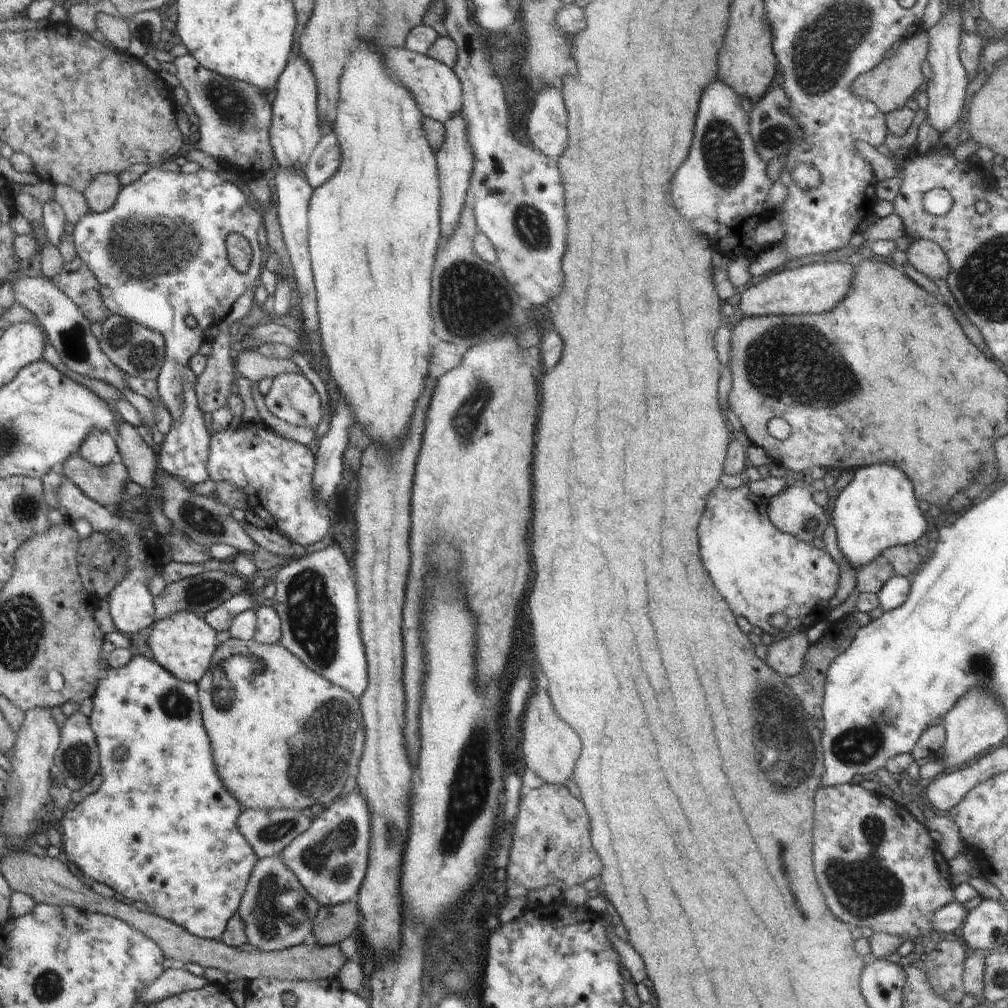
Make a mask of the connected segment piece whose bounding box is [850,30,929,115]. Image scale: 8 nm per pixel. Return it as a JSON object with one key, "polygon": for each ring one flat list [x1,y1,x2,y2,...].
{"polygon":[[924,30,911,37,906,37,900,44,886,54,884,62,880,62,872,70,858,75,851,83,851,93,874,103,885,115,906,106,908,100,922,84,924,76,920,70,927,60,929,51,929,34]]}

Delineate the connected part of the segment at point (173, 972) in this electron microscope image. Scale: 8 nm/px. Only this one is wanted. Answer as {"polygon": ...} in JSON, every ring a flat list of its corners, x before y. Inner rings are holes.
{"polygon":[[183,967,167,969,150,987,139,991,135,1006,140,1004,159,1003,165,998,202,988,210,983,204,976,196,976]]}

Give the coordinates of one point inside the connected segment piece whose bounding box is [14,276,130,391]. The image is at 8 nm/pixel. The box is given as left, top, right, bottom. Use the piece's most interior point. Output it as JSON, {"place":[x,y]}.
{"place":[68,329]}

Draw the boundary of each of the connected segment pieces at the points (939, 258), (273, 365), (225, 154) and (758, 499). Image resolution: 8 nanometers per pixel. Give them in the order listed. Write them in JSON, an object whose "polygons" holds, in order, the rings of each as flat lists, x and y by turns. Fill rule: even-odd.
{"polygons":[[[924,239,910,240,909,243,906,252,909,264,934,282,947,278,950,272,949,260,938,244]],[[248,347,236,357,235,368,238,376,245,376,252,383,282,373,300,373,300,368,291,358,268,358]],[[189,52,185,55,180,55,179,57,176,57,173,63,177,68,175,74,176,78,180,80,182,88,186,90,189,103,192,105,192,108,194,108,194,112,198,116,198,131,195,134,195,139,193,140,193,147,200,150,200,152,204,152,206,156,212,156,212,158,218,160,218,164,223,171,233,172,240,176,241,179,245,180,246,182,248,182,248,180,252,180,253,178,255,179,261,177,265,174,265,172,268,172,268,170,270,170,270,168,274,166,275,152,273,151,272,139,270,138,270,130,272,128,273,120,273,109,272,105,266,101,266,95,264,94,264,92,262,92,262,90,260,90,258,87,251,85,250,83,232,80,230,77,222,76,220,73,207,69,199,61,197,61]],[[720,482,716,490,706,500,706,512,698,526,700,536,700,556,702,562,714,580,718,592,726,598,732,612,742,616,751,626,758,626,774,640,782,640,798,629,805,630,814,623,827,618,830,611,830,599,836,594,840,567,825,549,818,549,813,544,794,538,791,534,778,530,772,524,767,513,769,499,750,491,743,482,737,488,726,488],[776,614,784,614,788,619,784,628,770,625,770,618]]]}

